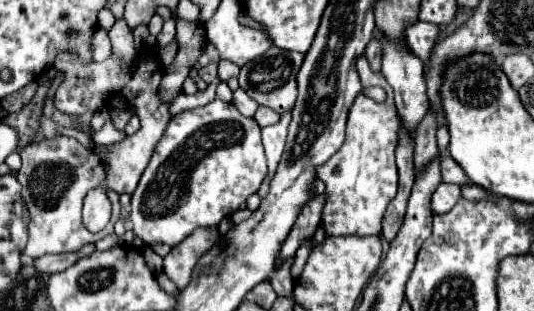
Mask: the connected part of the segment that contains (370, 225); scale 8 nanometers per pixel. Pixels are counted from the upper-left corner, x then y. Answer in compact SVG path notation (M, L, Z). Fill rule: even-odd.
M359 56L355 70L361 78L361 86L381 86L387 92L385 102L375 102L363 92L357 94L349 108L345 142L339 152L335 152L325 164L315 168L315 176L325 182L325 204L321 210L321 226L327 236L377 236L381 234L381 218L387 204L397 194L397 166L395 166L395 146L399 116L393 104L393 90L383 78L383 74L373 74L369 70L367 58ZM339 168L335 174L333 170Z

